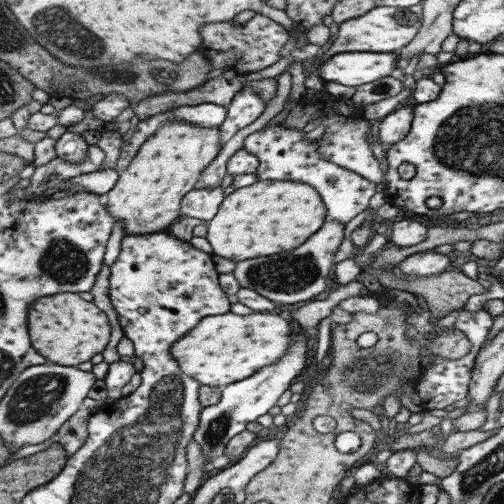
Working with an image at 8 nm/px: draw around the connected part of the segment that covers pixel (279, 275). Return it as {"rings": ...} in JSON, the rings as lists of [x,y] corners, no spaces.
{"rings":[[[323,222],[317,232],[311,234],[301,245],[269,256],[260,256],[235,263],[231,274],[237,280],[239,288],[253,290],[255,294],[271,300],[282,310],[285,304],[294,304],[313,300],[319,292],[327,287],[327,277],[331,275],[335,251],[343,239],[345,224]]]}

